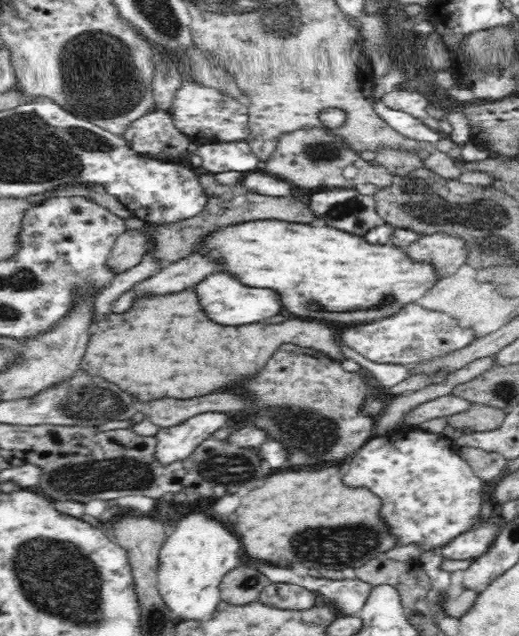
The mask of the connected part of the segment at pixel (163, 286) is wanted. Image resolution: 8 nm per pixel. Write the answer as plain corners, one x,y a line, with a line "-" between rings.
191,254
189,258
183,258
179,262
168,263
146,280
121,293
121,296
117,296
111,302
110,310
123,314
132,307
132,303
139,296
175,294
179,290
195,286
197,282
201,282
203,278
207,278
209,274
215,274
219,270
223,270
221,264
213,262
211,258

